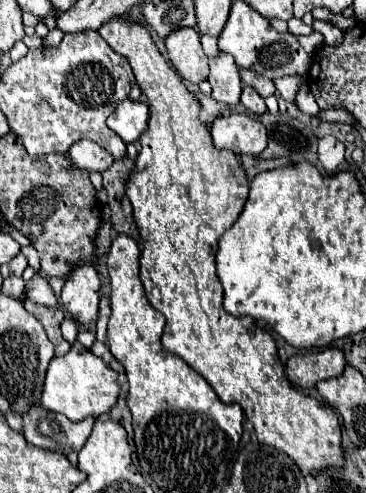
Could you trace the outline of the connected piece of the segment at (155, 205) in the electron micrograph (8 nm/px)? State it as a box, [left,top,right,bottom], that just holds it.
[98,18,342,476]

